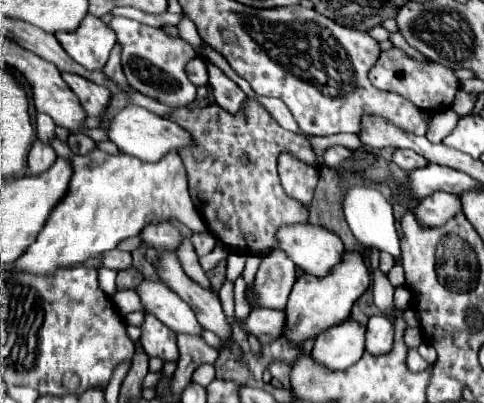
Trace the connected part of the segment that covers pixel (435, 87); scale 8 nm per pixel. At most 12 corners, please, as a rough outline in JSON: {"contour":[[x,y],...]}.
{"contour":[[398,47],[368,73],[374,87],[422,111],[448,109],[454,69],[416,61]]}

